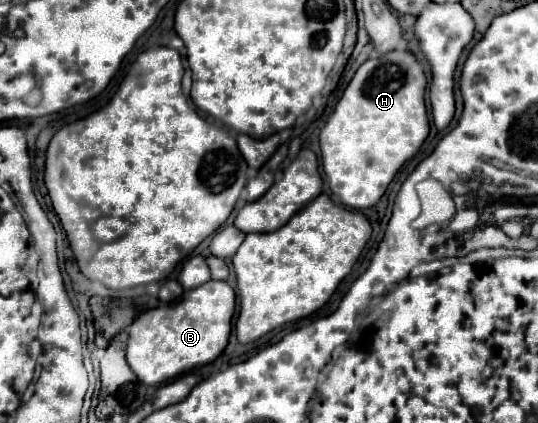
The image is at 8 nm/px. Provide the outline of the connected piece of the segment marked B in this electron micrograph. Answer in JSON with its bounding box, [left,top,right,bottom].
[127,281,235,385]

